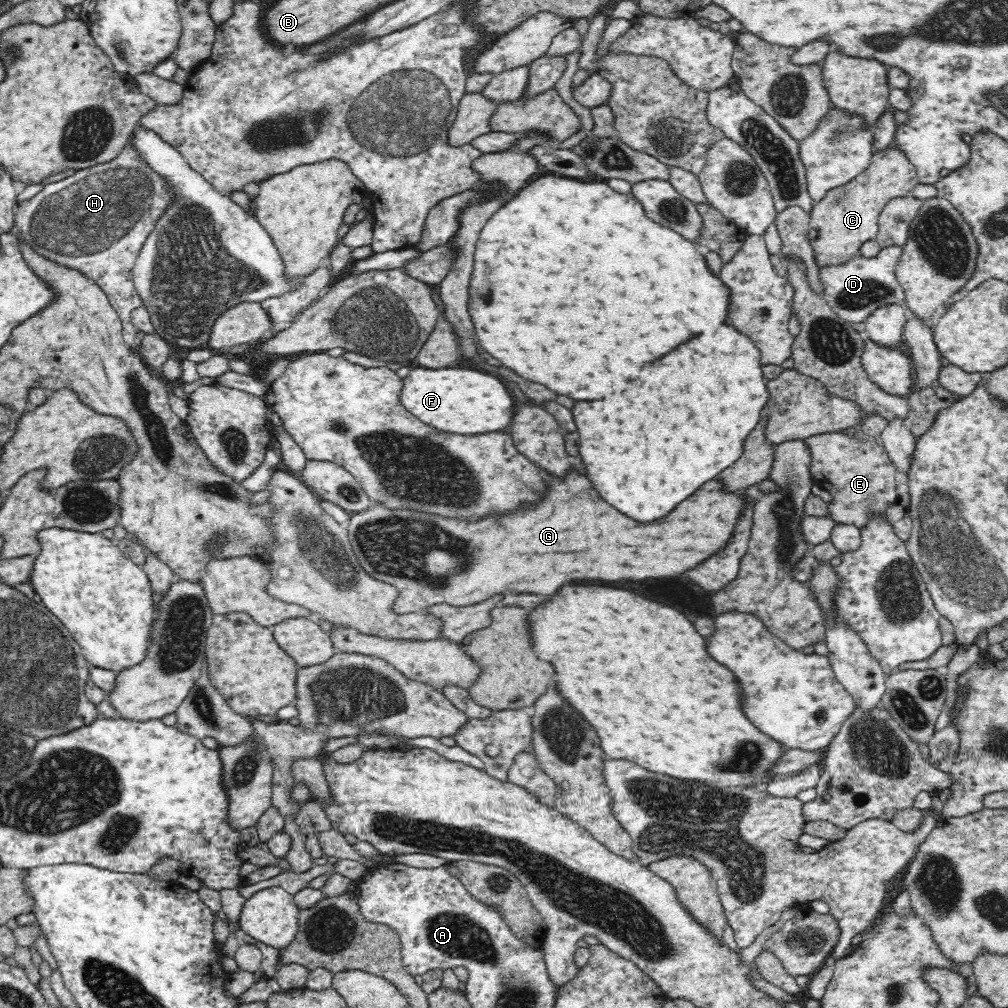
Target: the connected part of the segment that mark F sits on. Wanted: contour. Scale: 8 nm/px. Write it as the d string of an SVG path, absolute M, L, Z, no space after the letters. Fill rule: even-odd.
M463 364L448 368L410 369L399 392L400 404L420 422L448 434L479 435L507 431L514 416L514 402L506 388L490 374L464 370Z

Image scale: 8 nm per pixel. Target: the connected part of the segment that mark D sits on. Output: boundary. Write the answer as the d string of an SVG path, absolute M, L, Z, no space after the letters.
M900 246L883 248L872 258L854 254L843 263L828 263L819 267L819 279L823 291L820 297L846 322L865 322L876 308L898 303L904 305L905 294L895 277L895 266L901 255Z

